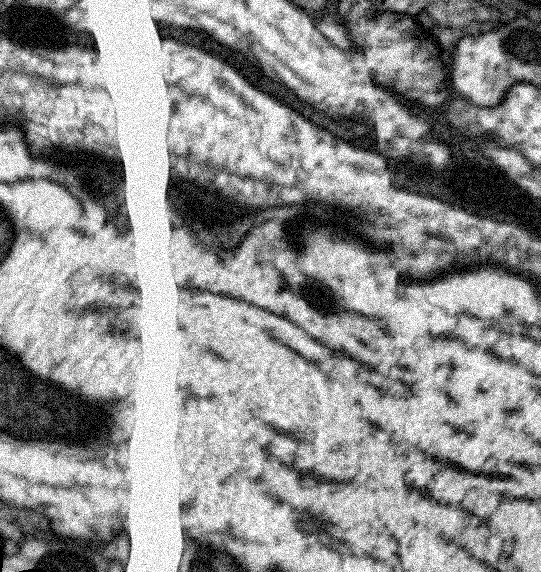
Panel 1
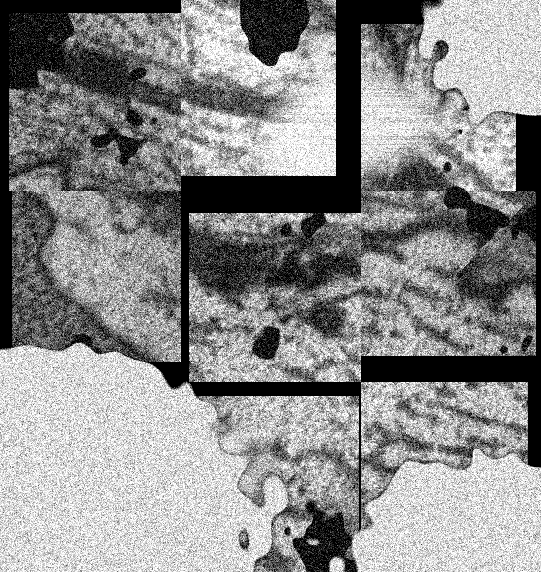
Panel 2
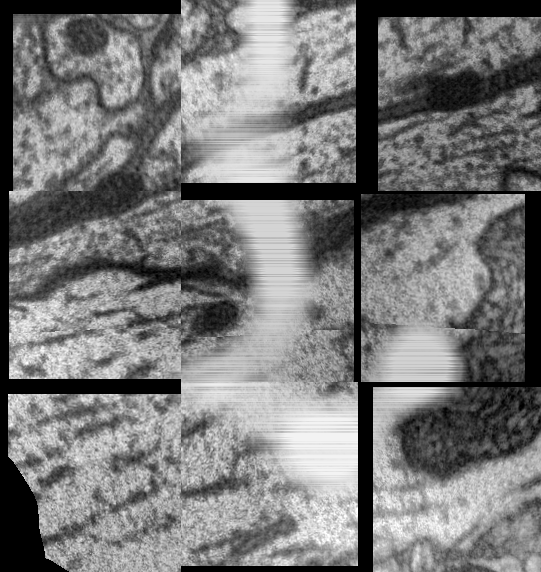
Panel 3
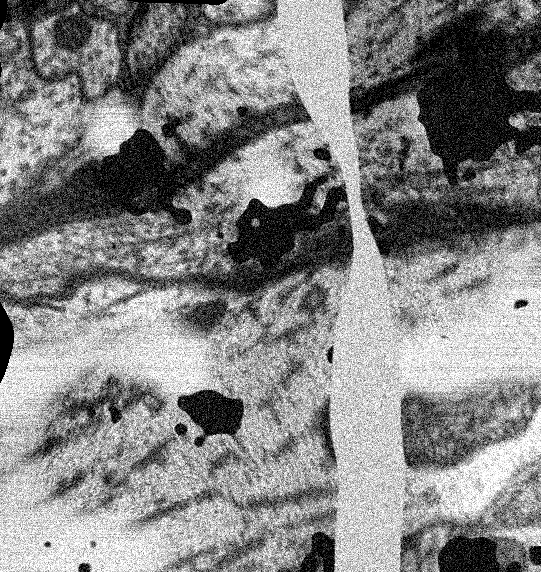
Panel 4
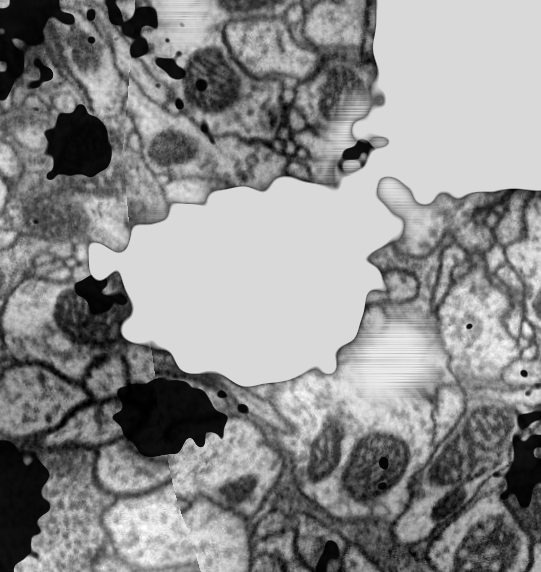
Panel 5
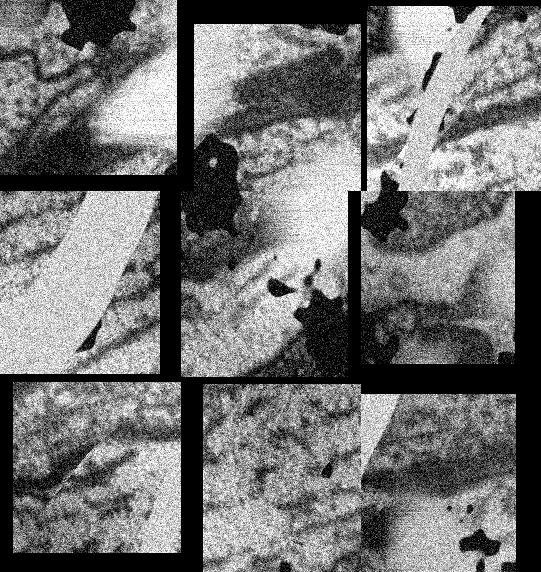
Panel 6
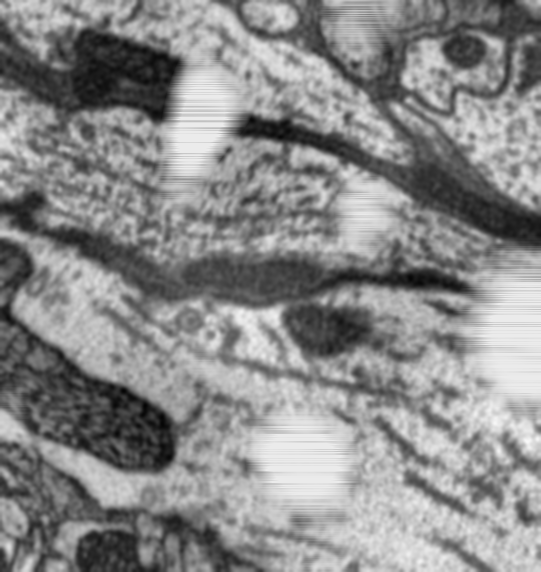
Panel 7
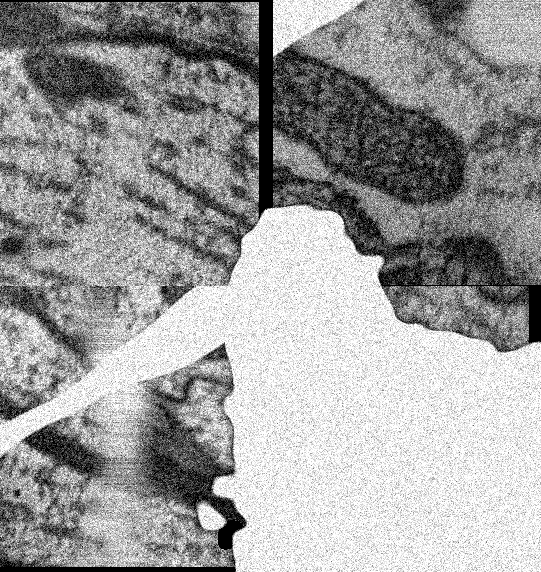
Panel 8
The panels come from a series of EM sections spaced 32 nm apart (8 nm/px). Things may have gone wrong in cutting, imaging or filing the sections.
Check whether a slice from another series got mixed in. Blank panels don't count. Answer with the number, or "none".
5

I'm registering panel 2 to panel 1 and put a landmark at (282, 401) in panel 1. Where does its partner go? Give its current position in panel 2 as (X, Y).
(263, 416)

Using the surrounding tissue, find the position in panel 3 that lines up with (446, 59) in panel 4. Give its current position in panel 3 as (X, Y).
(412, 100)

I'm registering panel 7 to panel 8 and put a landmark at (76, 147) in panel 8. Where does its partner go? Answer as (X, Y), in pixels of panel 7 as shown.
(346, 408)

